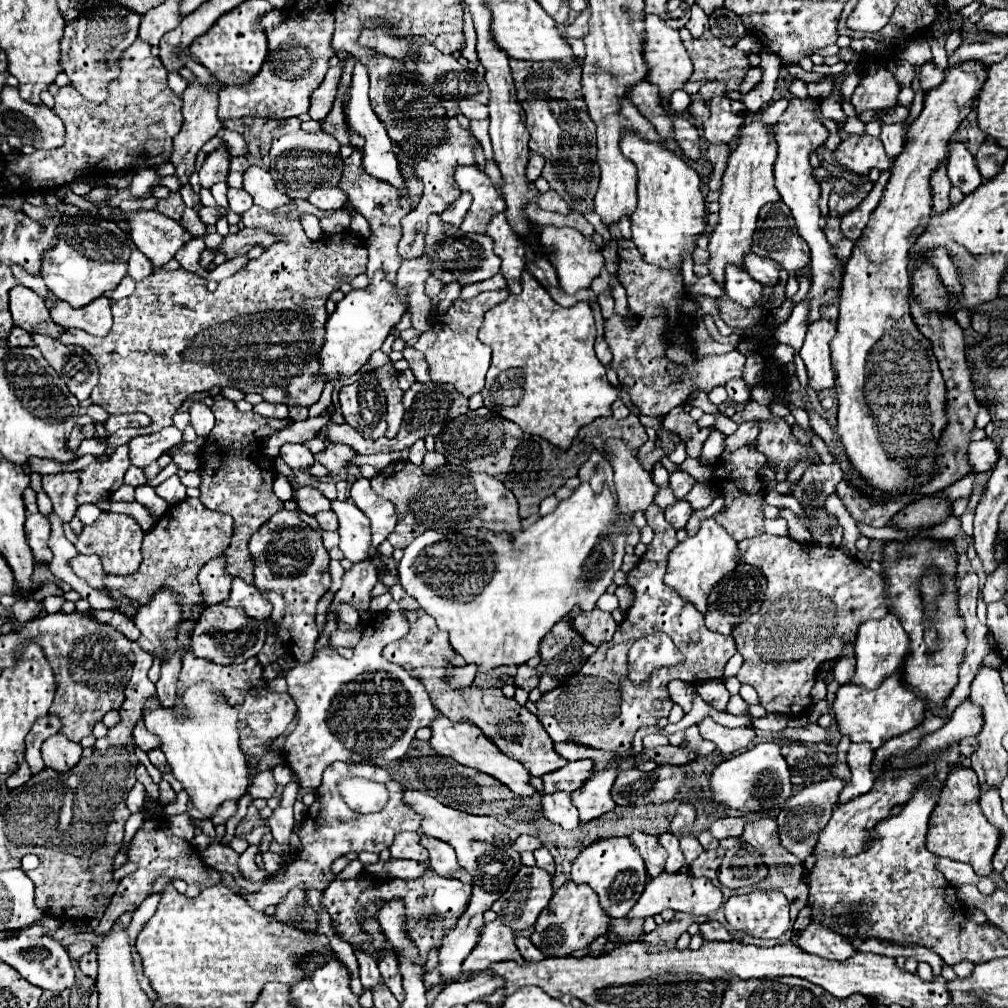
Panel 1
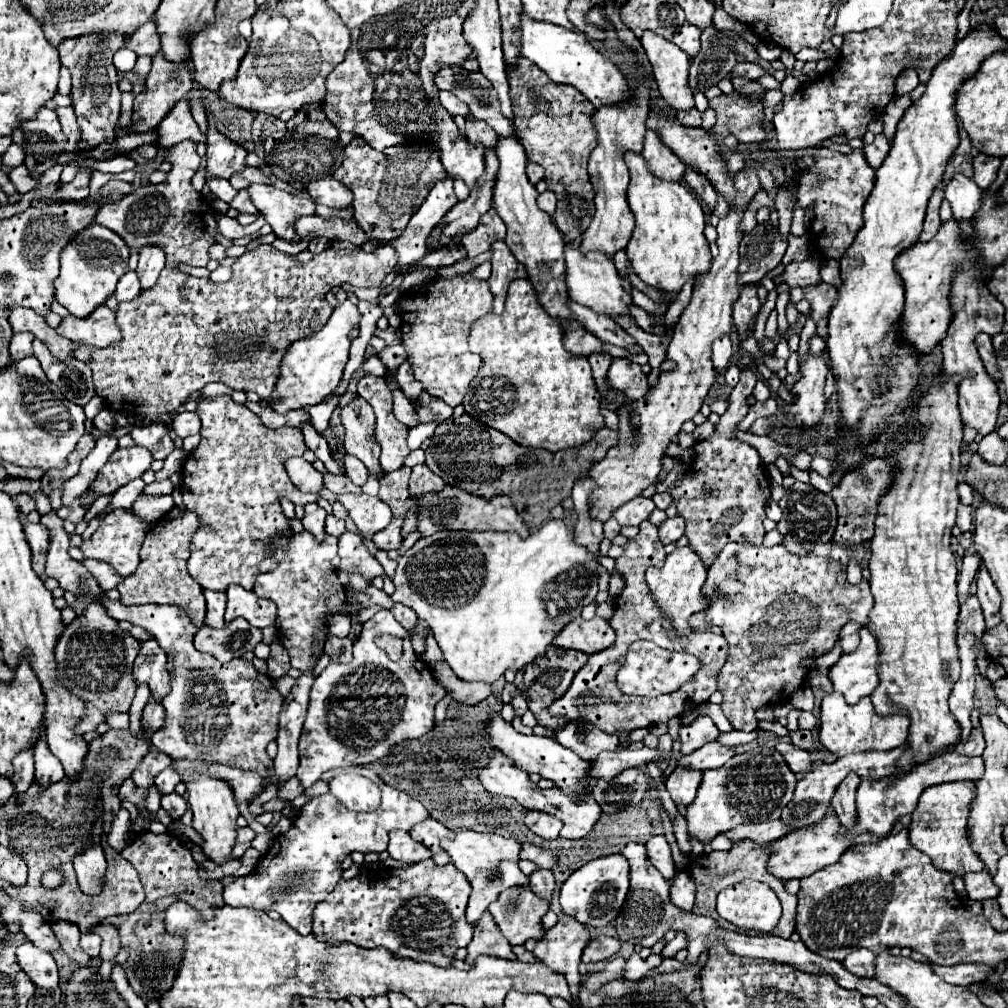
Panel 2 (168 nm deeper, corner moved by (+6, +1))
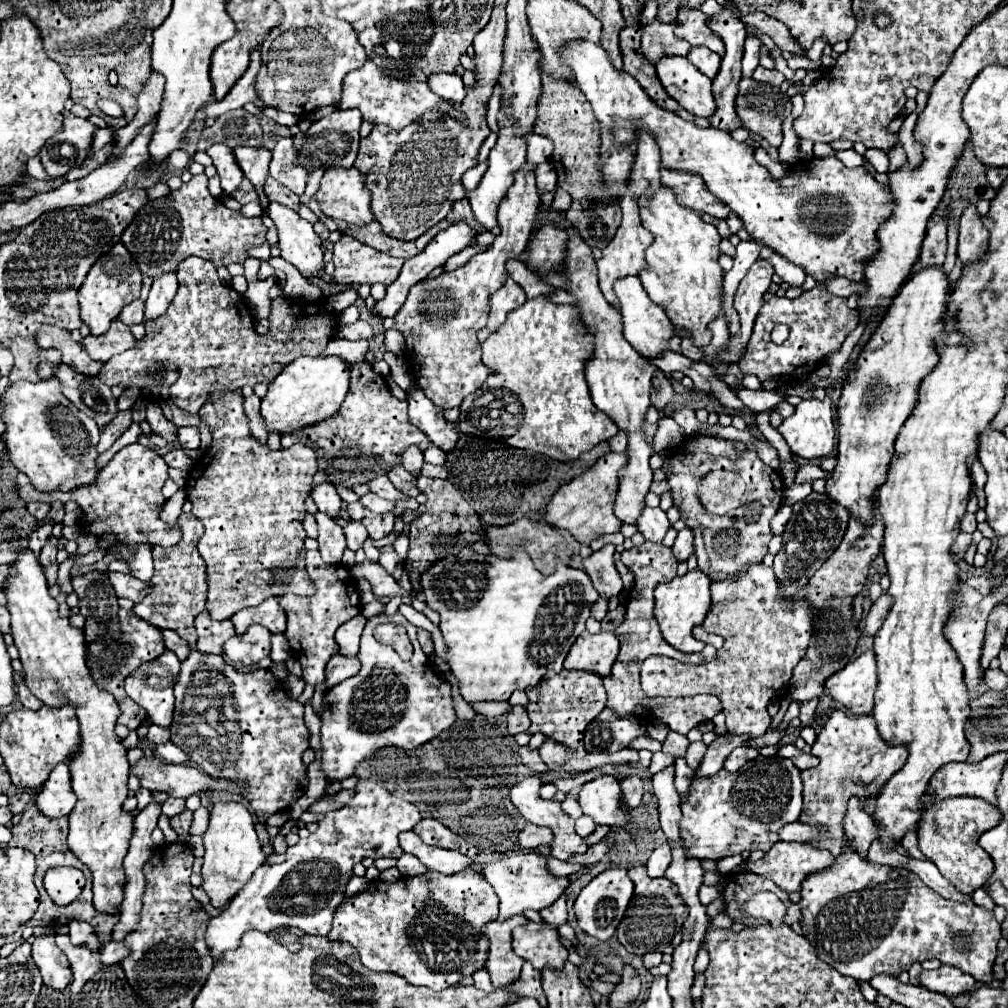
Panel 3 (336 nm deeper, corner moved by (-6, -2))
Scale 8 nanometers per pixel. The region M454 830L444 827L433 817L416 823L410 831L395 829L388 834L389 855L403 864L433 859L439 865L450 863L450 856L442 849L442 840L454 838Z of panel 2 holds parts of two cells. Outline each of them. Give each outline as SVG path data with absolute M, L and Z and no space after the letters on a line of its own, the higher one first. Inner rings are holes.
M431 816L416 823L408 831L412 839L424 843L425 847L431 851L433 861L441 866L450 863L450 856L445 849L442 849L441 842L444 838L452 840L454 832L454 830L444 827L443 824L439 824Z
M395 829L388 834L389 855L403 864L414 864L432 858L431 851L424 843L415 841L408 831Z

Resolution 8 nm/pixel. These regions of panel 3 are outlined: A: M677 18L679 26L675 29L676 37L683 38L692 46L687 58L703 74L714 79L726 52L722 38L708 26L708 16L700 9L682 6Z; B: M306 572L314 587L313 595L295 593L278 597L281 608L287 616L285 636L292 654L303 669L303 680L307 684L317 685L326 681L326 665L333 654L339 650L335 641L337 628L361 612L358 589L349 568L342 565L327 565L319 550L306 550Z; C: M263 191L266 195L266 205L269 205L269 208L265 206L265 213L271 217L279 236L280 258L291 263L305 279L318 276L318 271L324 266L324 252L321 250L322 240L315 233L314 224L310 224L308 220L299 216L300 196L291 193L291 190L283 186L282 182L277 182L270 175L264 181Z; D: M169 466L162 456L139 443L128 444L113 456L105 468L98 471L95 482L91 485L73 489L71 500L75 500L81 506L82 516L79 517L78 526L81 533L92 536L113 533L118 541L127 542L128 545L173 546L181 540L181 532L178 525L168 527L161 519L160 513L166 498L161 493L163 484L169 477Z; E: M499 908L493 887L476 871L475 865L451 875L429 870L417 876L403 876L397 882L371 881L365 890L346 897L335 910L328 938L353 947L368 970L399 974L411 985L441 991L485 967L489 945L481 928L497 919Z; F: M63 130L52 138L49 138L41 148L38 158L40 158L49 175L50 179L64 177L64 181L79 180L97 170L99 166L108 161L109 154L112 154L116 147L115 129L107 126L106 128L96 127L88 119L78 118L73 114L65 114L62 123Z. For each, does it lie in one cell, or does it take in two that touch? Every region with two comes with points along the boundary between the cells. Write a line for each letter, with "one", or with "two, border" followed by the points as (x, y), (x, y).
A: two, border (692, 47), (694, 45), (705, 45), (721, 57)
B: one
C: two, border (267, 202), (276, 200), (297, 211)
D: one
E: one
F: two, border (96, 127), (85, 157), (63, 176)

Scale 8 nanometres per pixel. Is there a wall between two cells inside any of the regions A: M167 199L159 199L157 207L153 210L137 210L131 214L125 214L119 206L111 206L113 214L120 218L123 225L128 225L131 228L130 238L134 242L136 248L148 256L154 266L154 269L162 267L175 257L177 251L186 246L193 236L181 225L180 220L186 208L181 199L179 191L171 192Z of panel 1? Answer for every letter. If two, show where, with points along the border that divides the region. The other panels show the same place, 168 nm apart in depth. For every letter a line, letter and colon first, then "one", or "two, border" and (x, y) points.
A: two, border (154, 209), (167, 216), (179, 222)

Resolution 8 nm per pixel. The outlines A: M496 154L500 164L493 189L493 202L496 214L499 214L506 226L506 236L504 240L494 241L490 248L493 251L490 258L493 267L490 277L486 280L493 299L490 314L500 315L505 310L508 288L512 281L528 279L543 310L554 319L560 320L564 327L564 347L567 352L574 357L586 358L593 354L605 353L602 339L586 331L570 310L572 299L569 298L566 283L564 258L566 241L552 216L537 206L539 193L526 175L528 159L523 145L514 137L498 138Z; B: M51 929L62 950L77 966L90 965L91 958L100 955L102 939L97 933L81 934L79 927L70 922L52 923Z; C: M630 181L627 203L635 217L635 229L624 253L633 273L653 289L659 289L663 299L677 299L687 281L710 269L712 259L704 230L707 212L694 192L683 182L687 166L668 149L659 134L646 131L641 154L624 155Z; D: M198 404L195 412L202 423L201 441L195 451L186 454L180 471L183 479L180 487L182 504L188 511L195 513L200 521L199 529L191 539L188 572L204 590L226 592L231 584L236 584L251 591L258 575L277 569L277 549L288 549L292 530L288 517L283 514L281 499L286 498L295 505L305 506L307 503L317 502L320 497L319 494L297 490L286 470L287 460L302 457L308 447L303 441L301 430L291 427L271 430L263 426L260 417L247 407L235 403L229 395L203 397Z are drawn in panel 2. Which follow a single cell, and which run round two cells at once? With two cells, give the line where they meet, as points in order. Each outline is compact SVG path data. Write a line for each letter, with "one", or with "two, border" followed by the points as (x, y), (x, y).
A: two, border (504, 240), (510, 252), (524, 266), (528, 278)
B: two, border (82, 934), (79, 937), (79, 945), (91, 957)
C: two, border (641, 154), (646, 167), (653, 174), (667, 181), (682, 181)
D: one

